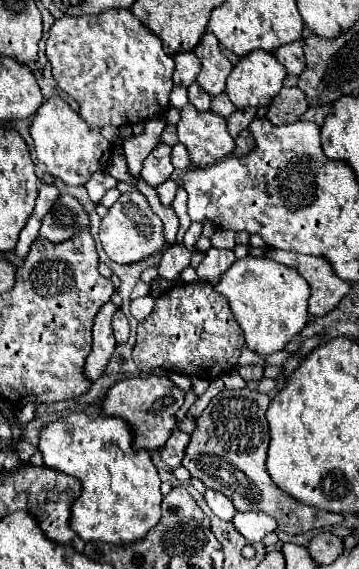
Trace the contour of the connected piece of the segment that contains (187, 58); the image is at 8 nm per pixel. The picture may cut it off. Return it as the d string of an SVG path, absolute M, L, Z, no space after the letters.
M181 51L173 55L175 61L175 73L173 73L173 83L187 88L193 81L196 81L197 73L201 69L199 59L191 51Z

